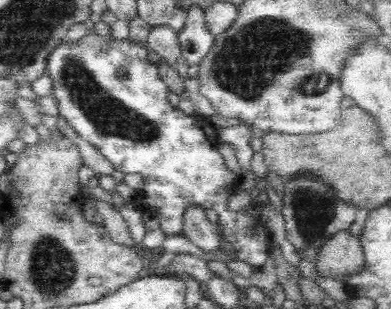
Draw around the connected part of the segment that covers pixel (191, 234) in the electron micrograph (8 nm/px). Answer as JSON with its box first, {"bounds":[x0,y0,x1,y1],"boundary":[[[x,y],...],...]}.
{"bounds":[182,205,220,253],"boundary":[[[186,205],[182,220],[182,234],[201,251],[213,253],[220,248],[216,225],[209,222],[205,209]]]}

